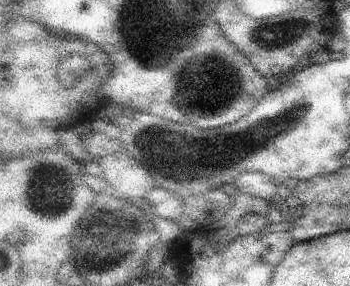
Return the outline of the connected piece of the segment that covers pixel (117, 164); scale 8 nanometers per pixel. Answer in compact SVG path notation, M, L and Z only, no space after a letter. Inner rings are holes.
M125 151L111 153L101 159L100 169L107 183L111 183L117 191L129 197L145 199L155 187L155 179L134 157Z

